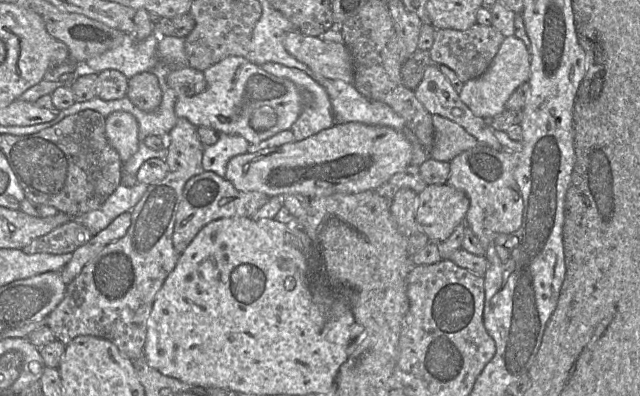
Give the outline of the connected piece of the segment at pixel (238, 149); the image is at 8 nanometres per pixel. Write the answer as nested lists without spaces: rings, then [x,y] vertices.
[[[220,133],[218,141],[214,145],[203,148],[203,169],[225,177],[230,159],[247,153],[249,145],[250,143],[240,135]]]

